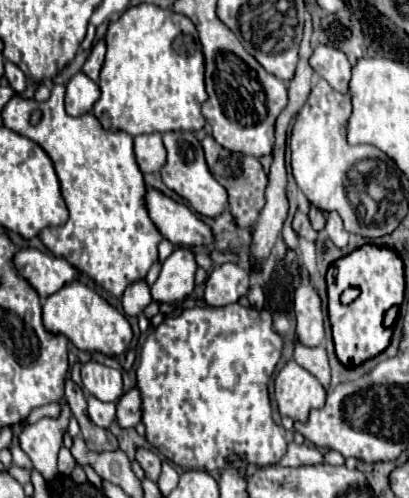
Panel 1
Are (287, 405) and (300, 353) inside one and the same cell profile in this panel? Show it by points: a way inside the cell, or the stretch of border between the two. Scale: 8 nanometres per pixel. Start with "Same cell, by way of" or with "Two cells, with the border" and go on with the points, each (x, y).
Two cells, with the border (293, 360), (314, 375), (327, 392)

